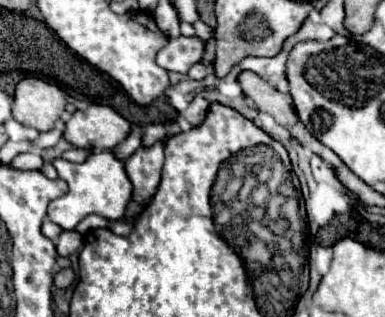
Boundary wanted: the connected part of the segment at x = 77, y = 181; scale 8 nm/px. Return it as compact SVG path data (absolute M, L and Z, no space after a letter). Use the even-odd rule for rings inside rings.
M110 151L92 153L90 159L80 165L64 161L64 159L56 159L52 163L58 169L58 177L64 179L70 187L66 195L54 199L48 205L48 219L52 223L60 225L64 231L74 231L76 225L90 213L96 213L106 219L120 219L124 215L126 203L130 201L132 187L130 187L130 181L126 179L124 163L114 159L114 155Z

